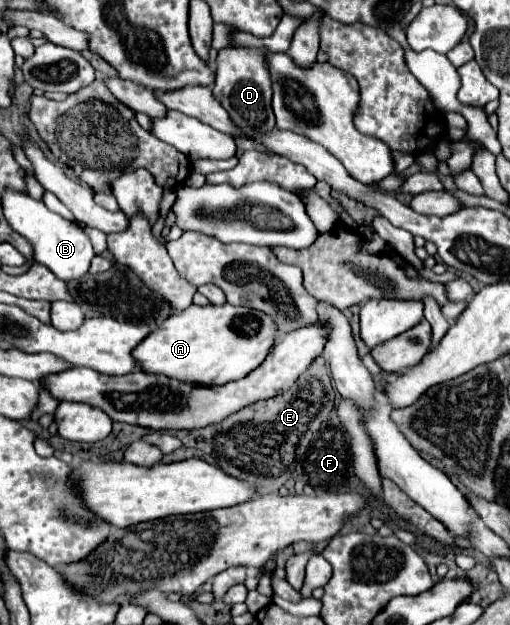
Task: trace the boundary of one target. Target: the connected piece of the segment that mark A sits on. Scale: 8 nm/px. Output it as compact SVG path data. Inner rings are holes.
M191 305L171 315L163 327L155 329L143 343L135 347L135 359L147 373L163 373L179 377L179 381L195 381L197 385L225 385L243 379L257 369L277 337L275 321L249 307L223 305Z

